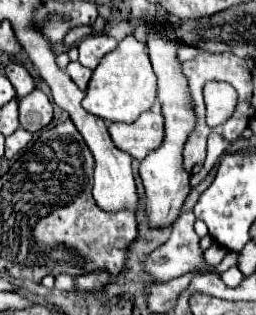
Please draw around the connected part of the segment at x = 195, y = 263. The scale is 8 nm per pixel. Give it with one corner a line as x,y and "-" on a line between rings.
192,210
182,212
182,214
178,216
178,220
174,222
174,226
172,226
174,234
170,234
168,242
166,242
164,246
156,248
156,250
148,256
148,260
146,260
146,270
148,270
156,280
172,280
172,278
178,278
178,276
188,274
188,272
214,272
212,266
204,264
204,256
202,256
204,252
202,252
202,248
200,248
200,238
198,238
198,234
194,232
194,220
196,220
196,218
194,218

